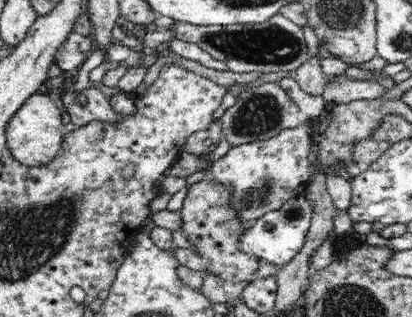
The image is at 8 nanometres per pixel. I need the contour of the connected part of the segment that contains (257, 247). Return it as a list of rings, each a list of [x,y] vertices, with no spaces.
[[[305,193],[294,195],[284,203],[282,208],[262,215],[251,223],[250,227],[239,237],[239,250],[245,255],[254,255],[278,267],[285,266],[305,244],[306,233],[311,226],[314,206]]]

